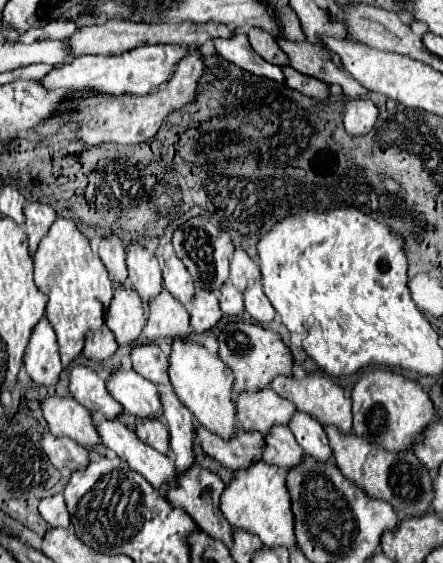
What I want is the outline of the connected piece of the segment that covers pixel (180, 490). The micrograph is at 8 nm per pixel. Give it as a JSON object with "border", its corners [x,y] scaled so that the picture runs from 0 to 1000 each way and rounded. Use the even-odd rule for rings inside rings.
{"border":[[[436,822],[418,840],[400,840],[400,861],[377,865],[372,872],[377,872],[377,890],[391,901],[418,904],[431,915],[431,922],[440,922],[440,929],[449,929],[449,936],[458,936],[463,947],[472,947],[485,957],[503,957],[508,968],[521,964],[526,936],[512,929],[512,922],[503,922],[503,911],[494,904],[494,883],[503,876],[503,854],[494,851],[494,844]]]}

